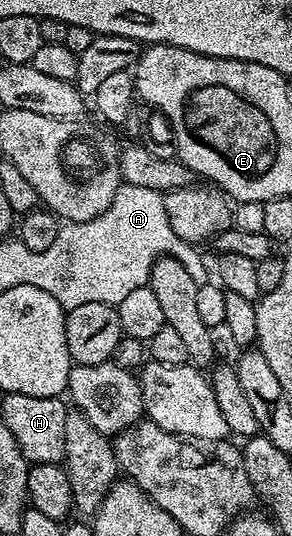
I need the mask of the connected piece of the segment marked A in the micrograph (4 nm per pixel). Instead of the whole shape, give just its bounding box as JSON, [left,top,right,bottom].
[29,185,206,310]

